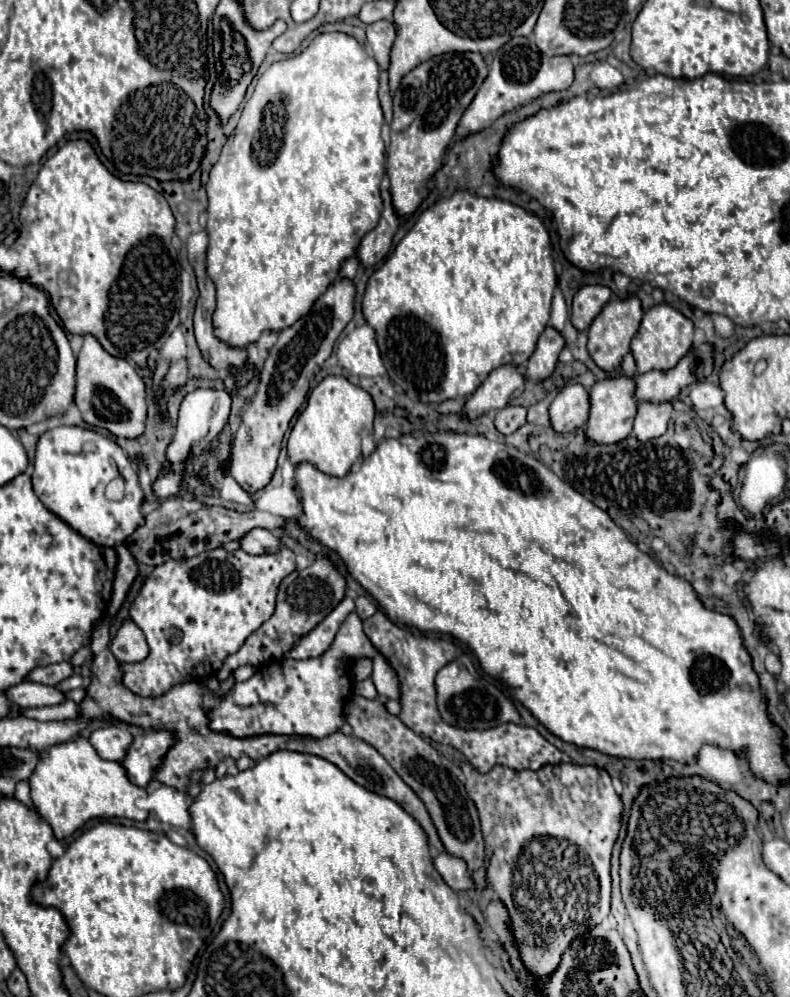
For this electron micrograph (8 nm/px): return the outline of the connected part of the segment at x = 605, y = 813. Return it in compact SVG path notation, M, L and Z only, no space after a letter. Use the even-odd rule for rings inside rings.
M461 764L461 770L467 776L467 784L465 784L467 794L473 798L479 810L485 844L493 854L487 870L487 880L493 886L495 894L503 900L503 904L511 912L509 918L511 918L515 938L519 942L523 964L529 968L529 972L533 972L543 980L547 974L555 970L555 964L559 964L559 956L563 954L563 948L567 948L567 944L571 944L571 940L579 932L585 932L587 928L599 924L609 914L611 908L609 870L611 870L611 852L621 830L621 818L623 818L621 798L615 794L611 778L605 770L599 770L599 798L597 798L595 766L573 766L573 764L549 766L547 764L537 772L531 770L517 772L505 766L495 766L487 774L479 774L471 768L471 764ZM595 866L603 866L603 884L595 874Z

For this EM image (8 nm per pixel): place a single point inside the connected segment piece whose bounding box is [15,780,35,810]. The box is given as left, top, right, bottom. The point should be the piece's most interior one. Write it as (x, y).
(22, 791)

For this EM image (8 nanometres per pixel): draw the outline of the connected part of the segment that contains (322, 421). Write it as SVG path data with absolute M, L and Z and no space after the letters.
M327 376L311 390L307 408L297 416L287 442L287 454L293 466L309 462L323 474L343 478L361 458L363 434L373 432L375 404L367 390L351 384L345 376Z

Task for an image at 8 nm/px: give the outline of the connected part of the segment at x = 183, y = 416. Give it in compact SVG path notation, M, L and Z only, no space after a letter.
M195 390L189 392L179 408L179 422L177 422L177 432L175 432L175 440L169 444L167 448L167 460L171 462L169 474L161 476L153 490L157 494L157 498L165 500L177 494L179 484L181 484L181 470L183 470L183 460L187 458L187 454L197 454L201 452L201 448L213 440L221 428L227 424L227 416L229 416L229 408L231 408L231 398L227 392L223 390Z

